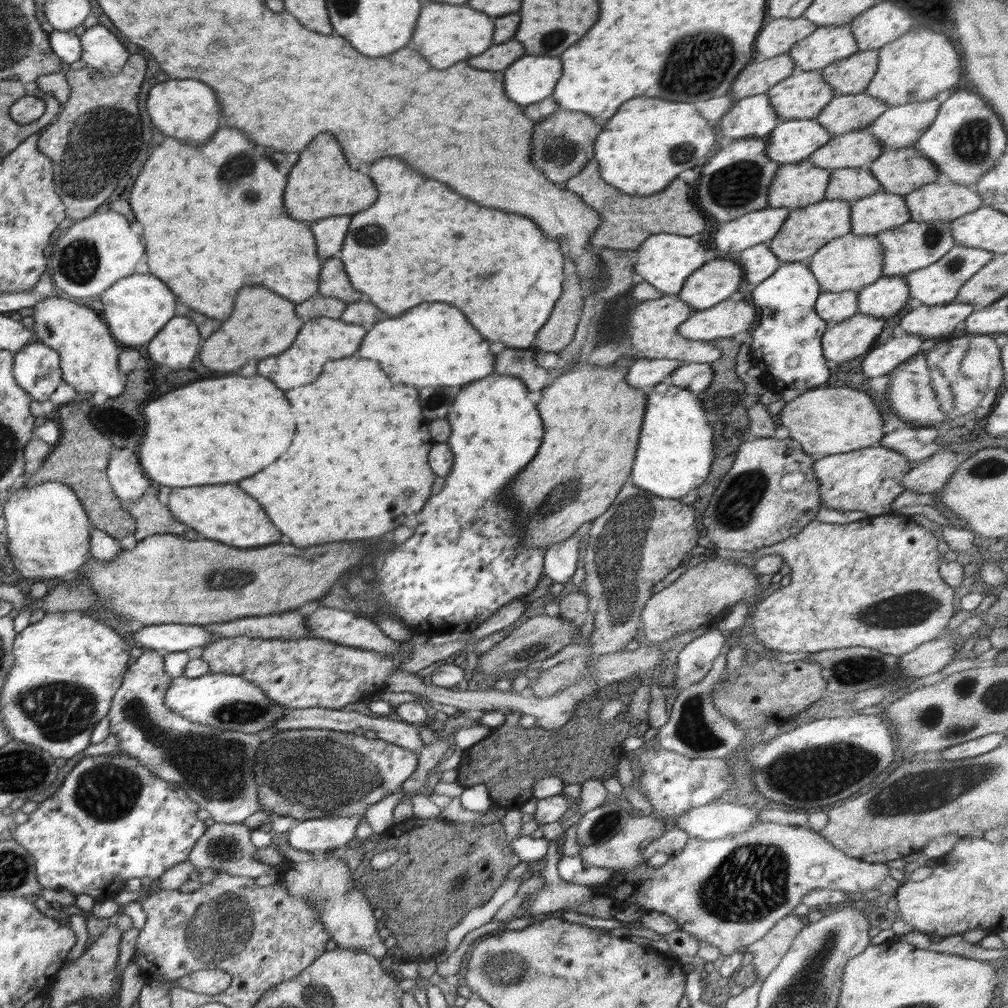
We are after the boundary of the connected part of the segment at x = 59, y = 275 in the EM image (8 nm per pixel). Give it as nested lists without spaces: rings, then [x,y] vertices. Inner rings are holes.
[[[112,209],[96,212],[94,216],[90,215],[82,220],[70,222],[55,239],[50,253],[51,261],[49,262],[49,264],[52,264],[51,279],[58,291],[70,298],[99,296],[110,288],[116,280],[134,274],[134,268],[136,268],[138,260],[142,258],[142,254],[144,254],[144,242],[142,242],[140,234],[130,232],[130,222],[122,214],[118,214]]]

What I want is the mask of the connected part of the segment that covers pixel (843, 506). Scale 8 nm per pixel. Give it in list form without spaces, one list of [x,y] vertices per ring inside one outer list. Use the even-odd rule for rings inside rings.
[[[880,444],[861,448],[858,451],[824,456],[813,464],[815,478],[820,483],[820,506],[836,510],[862,511],[868,516],[893,514],[891,508],[896,498],[908,491],[899,480],[916,463]]]

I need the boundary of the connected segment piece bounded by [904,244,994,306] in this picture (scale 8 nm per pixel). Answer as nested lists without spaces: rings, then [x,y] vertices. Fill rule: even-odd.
[[[955,244],[946,255],[934,264],[921,268],[905,275],[909,286],[910,298],[920,300],[922,304],[932,306],[933,304],[946,304],[955,300],[960,287],[972,278],[988,261],[992,260],[994,253],[981,248],[972,248],[963,246],[963,244]]]

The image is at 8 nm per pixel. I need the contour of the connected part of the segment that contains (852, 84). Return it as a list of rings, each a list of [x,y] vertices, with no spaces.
[[[878,50],[858,51],[821,69],[826,84],[839,94],[863,92],[876,74],[879,63]]]

